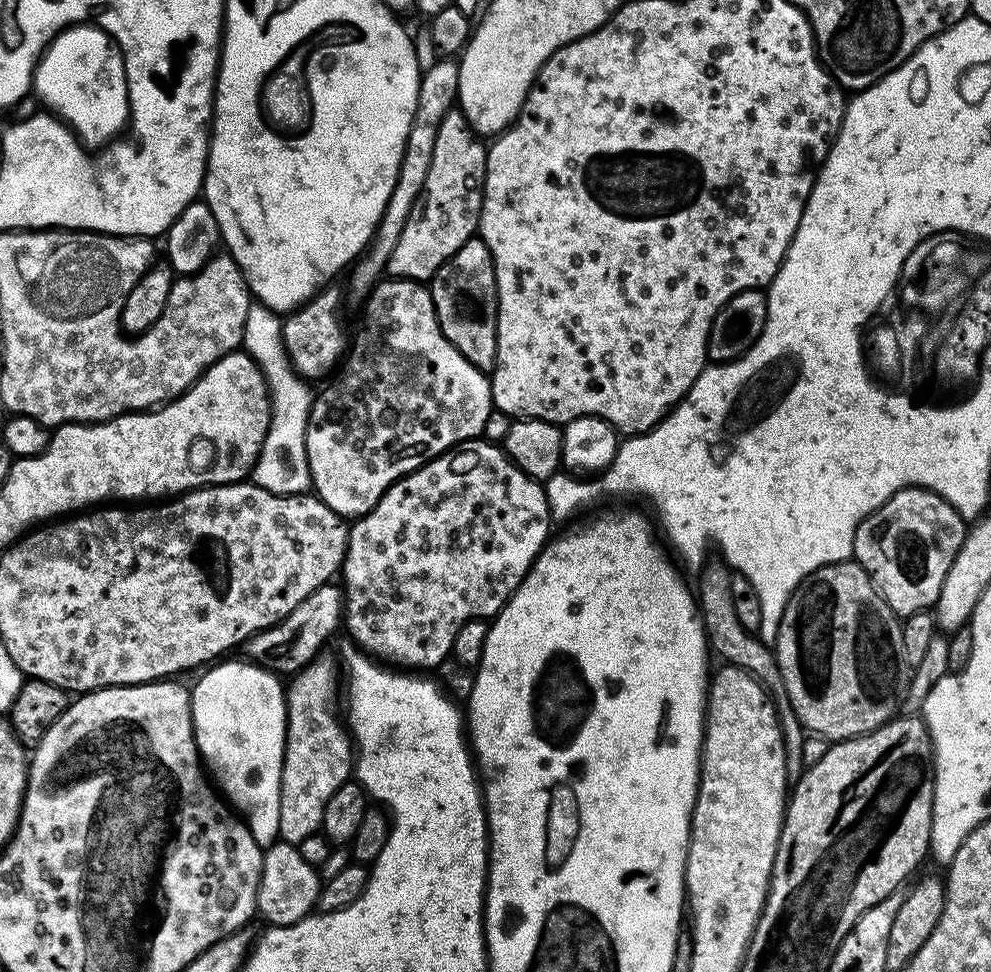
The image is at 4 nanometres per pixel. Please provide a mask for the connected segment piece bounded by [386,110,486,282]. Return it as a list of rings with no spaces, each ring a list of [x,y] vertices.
[[[459,110],[445,113],[434,138],[430,168],[420,191],[420,199],[410,210],[394,252],[390,254],[387,275],[402,280],[431,281],[437,270],[468,240],[477,235],[480,227],[480,207],[484,197],[485,145],[472,131],[468,119]]]

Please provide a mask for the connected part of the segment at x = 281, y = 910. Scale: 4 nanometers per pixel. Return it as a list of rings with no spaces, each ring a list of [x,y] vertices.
[[[276,841],[265,849],[262,874],[256,891],[256,909],[269,925],[284,927],[296,924],[313,911],[313,904],[320,892],[319,873],[302,858],[299,849],[284,841]]]

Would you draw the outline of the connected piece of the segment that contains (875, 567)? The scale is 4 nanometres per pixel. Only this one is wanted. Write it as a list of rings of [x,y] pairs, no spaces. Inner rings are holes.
[[[903,488],[900,492],[892,492],[877,512],[873,512],[856,527],[852,556],[856,563],[868,571],[880,597],[890,605],[897,617],[907,618],[935,605],[942,590],[942,582],[946,582],[946,574],[962,546],[965,535],[966,521],[956,513],[954,506],[950,506],[950,502],[946,502],[938,493],[928,488]]]

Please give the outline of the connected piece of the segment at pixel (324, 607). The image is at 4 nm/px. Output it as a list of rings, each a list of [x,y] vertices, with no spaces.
[[[335,583],[323,584],[314,594],[310,594],[290,614],[279,620],[272,628],[263,628],[249,636],[243,645],[243,655],[253,664],[259,664],[277,674],[295,674],[317,655],[320,642],[331,638],[332,631],[342,624],[342,592]]]

